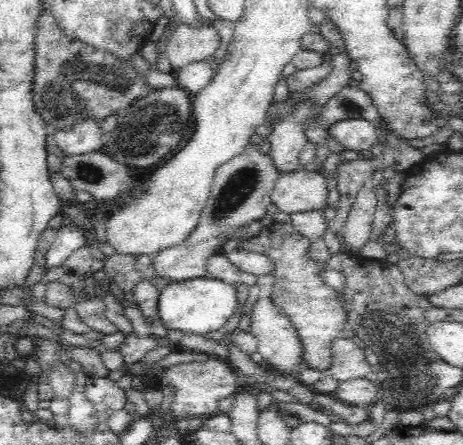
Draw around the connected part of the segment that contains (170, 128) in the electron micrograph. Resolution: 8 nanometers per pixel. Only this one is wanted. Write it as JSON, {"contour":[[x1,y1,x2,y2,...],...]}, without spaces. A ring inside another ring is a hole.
{"contour":[[179,87,154,90,143,98,135,98,129,106,115,110,102,122,104,149,102,152,121,164,156,167,172,156,196,129,189,95]]}

